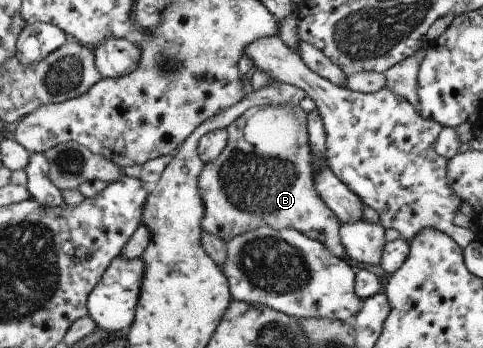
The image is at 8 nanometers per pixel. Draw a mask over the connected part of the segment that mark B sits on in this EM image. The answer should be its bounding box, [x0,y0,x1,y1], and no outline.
[199,105,349,259]

